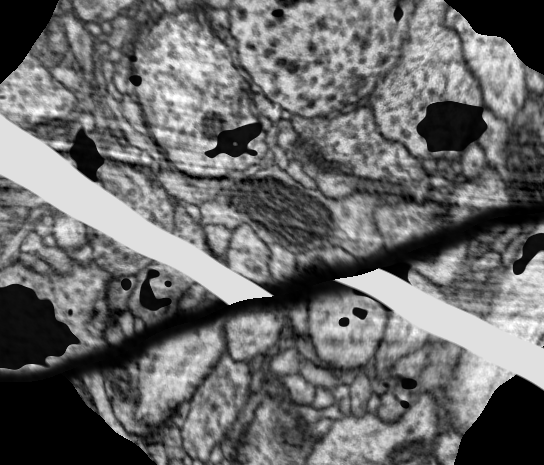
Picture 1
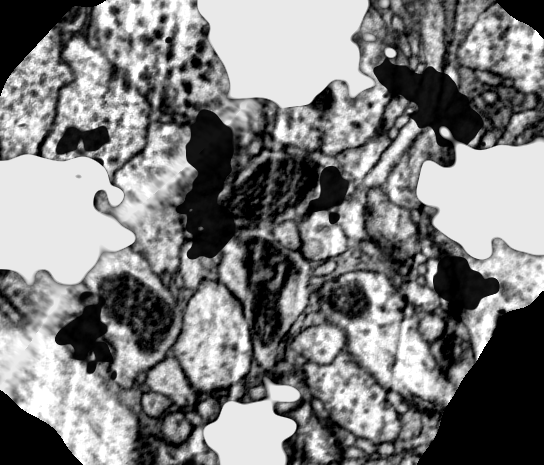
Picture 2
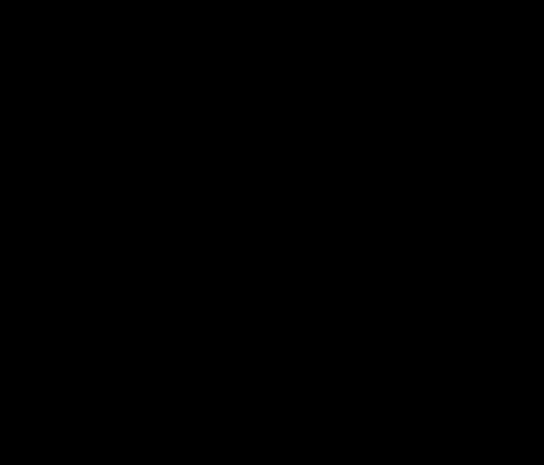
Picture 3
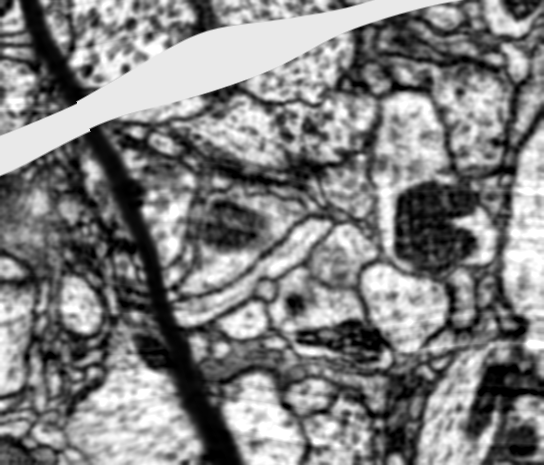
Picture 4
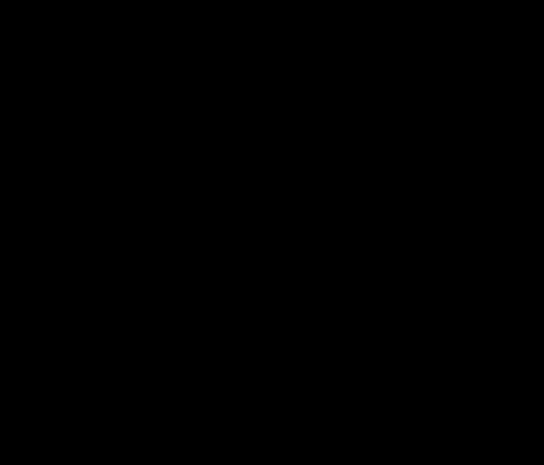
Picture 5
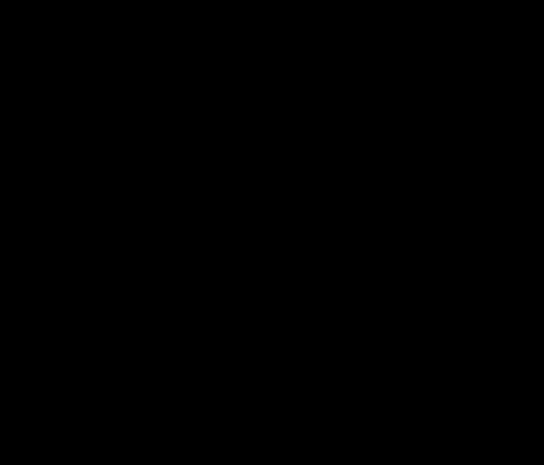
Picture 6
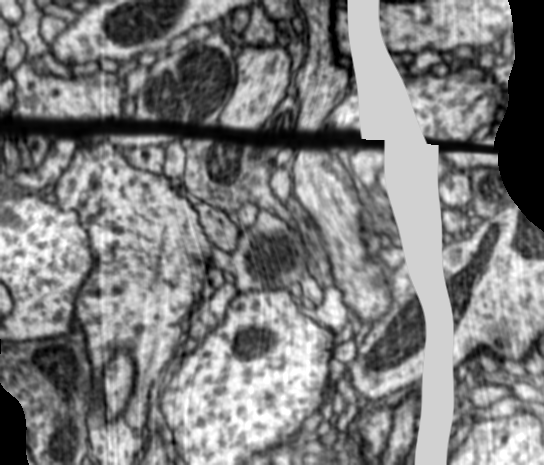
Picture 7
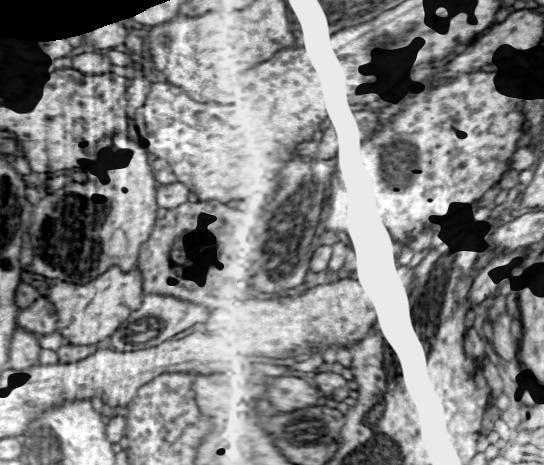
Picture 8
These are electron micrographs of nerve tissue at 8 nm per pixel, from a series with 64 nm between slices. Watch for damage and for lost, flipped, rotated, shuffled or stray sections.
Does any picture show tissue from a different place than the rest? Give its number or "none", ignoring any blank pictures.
none

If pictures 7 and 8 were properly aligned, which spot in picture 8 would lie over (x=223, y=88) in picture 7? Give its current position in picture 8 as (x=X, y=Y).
(x=86, y=265)

